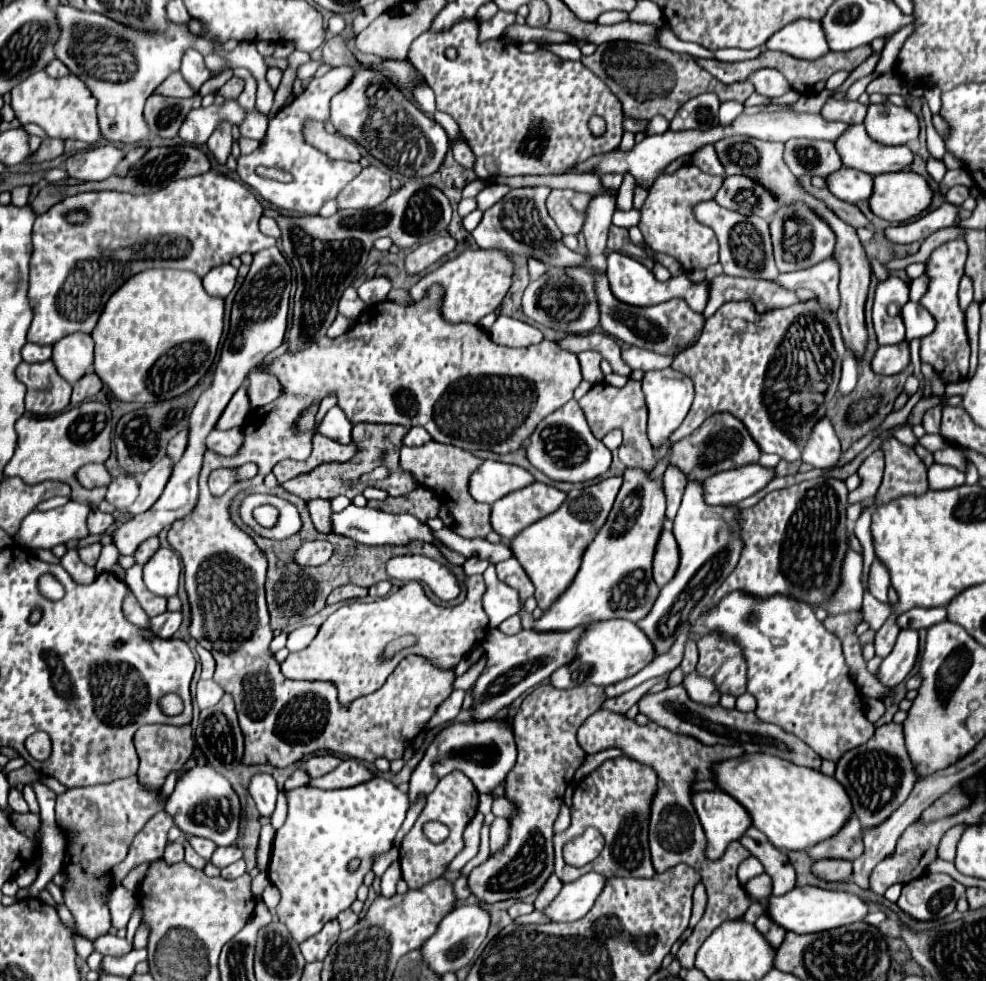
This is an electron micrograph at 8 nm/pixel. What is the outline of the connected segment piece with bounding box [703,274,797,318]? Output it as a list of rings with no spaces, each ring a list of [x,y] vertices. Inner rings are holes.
[[[721,274],[721,276],[715,276],[709,282],[709,286],[711,286],[709,304],[703,310],[707,318],[713,316],[717,308],[729,300],[751,300],[759,312],[765,312],[777,306],[789,306],[797,302],[797,296],[791,290],[781,288],[775,280],[731,278],[727,274]]]

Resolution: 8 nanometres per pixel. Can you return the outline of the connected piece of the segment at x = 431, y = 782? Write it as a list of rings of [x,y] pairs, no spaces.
[[[493,720],[479,724],[455,722],[453,726],[441,730],[435,736],[435,740],[425,750],[423,760],[413,770],[407,792],[409,804],[413,806],[419,796],[429,796],[439,782],[437,778],[443,778],[445,774],[449,774],[449,770],[461,770],[463,774],[467,774],[473,780],[479,794],[493,792],[499,784],[503,784],[505,776],[515,766],[515,758],[517,758],[517,748],[507,720]]]

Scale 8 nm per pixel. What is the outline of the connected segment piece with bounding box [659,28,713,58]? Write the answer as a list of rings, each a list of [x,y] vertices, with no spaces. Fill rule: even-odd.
[[[659,28],[661,32],[661,46],[667,48],[667,50],[675,50],[675,52],[687,52],[687,54],[693,54],[693,56],[703,56],[703,58],[711,58],[713,52],[705,50],[703,46],[697,46],[697,44],[691,44],[691,42],[683,42],[679,40],[671,30],[665,30],[665,28]]]

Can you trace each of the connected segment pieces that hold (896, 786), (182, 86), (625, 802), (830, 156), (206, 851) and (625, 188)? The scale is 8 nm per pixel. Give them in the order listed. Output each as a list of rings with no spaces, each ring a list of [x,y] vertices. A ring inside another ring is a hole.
[[[889,722],[875,730],[875,734],[861,746],[847,750],[839,760],[833,774],[849,792],[855,816],[863,826],[873,826],[889,818],[889,814],[905,802],[913,788],[913,770],[909,766],[909,756],[905,754],[901,724]]]
[[[177,72],[177,74],[171,74],[167,80],[163,80],[159,84],[157,90],[155,90],[155,94],[163,94],[163,96],[167,96],[167,94],[179,94],[181,98],[189,98],[189,96],[195,94],[195,90],[189,88],[189,84]]]
[[[617,756],[611,760],[605,760],[597,770],[593,770],[589,776],[585,776],[573,796],[573,808],[571,808],[571,826],[563,834],[555,834],[555,872],[561,878],[561,882],[573,882],[579,876],[587,874],[589,870],[599,872],[603,876],[641,876],[651,878],[655,874],[655,868],[649,858],[647,848],[647,828],[649,828],[649,804],[651,796],[657,784],[657,774],[653,768],[645,764],[637,764],[635,760],[627,756]],[[585,828],[597,828],[605,836],[605,848],[597,856],[597,860],[577,868],[567,866],[563,860],[563,846],[573,840],[575,836],[581,836]]]
[[[793,138],[785,144],[785,162],[795,176],[803,176],[803,172],[829,176],[843,168],[833,142],[813,142],[807,138]]]
[[[187,836],[187,842],[193,846],[193,850],[199,854],[199,856],[203,856],[203,858],[211,858],[211,854],[213,854],[213,850],[217,848],[213,842],[209,842],[207,838],[199,838],[199,836]]]
[[[627,172],[623,176],[623,184],[619,188],[619,196],[617,196],[617,208],[621,210],[631,210],[633,208],[633,192],[637,188],[635,178],[631,178],[631,174]]]

